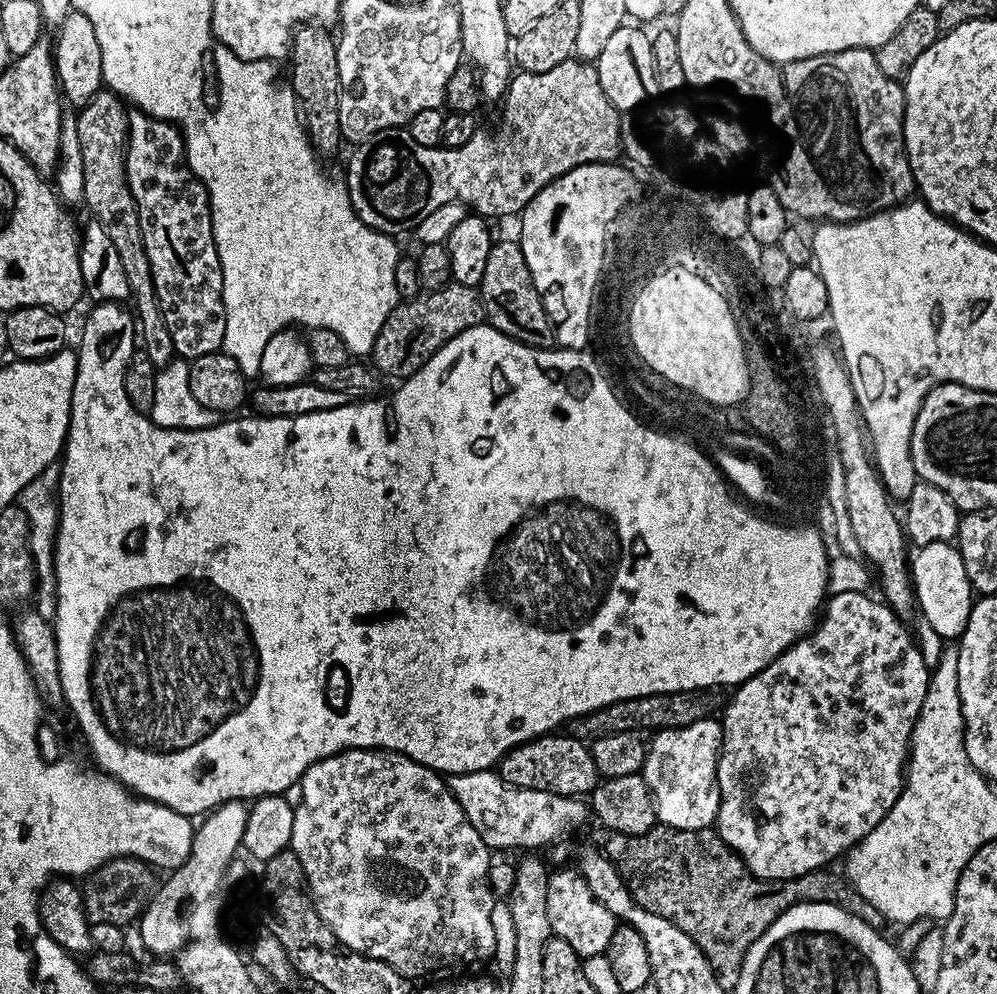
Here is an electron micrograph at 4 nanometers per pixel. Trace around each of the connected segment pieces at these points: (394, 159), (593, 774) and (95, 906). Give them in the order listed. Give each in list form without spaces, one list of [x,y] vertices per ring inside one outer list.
[[[573,58],[542,74],[517,71],[508,83],[500,106],[500,121],[493,132],[478,130],[474,138],[457,148],[418,146],[404,126],[378,130],[373,136],[359,141],[348,160],[348,172],[356,176],[354,204],[360,221],[376,232],[411,233],[426,214],[438,210],[438,206],[454,203],[465,205],[475,215],[485,218],[516,218],[551,180],[583,164],[606,164],[621,155],[622,116],[606,98],[602,82],[598,82],[595,63]]]
[[[564,732],[548,733],[513,748],[500,760],[498,771],[504,782],[523,789],[542,790],[573,798],[587,795],[599,784],[600,775],[585,741]]]
[[[117,856],[106,861],[87,877],[88,885],[85,883],[82,888],[88,919],[93,924],[110,922],[121,926],[128,926],[131,920],[132,923],[139,921],[148,911],[148,906],[158,891],[155,875],[157,873],[151,864],[146,864],[135,856]]]

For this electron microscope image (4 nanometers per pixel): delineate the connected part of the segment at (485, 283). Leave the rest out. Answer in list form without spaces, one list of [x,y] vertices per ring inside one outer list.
[[[497,239],[493,243],[478,291],[487,323],[493,328],[531,348],[551,348],[556,344],[556,329],[546,314],[542,298],[526,266],[526,258],[515,239]]]

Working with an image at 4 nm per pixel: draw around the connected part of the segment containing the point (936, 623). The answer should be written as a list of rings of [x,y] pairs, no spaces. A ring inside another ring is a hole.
[[[930,542],[930,546],[922,546],[921,548],[916,548],[915,551],[911,553],[910,556],[910,567],[912,569],[912,589],[916,592],[916,606],[919,615],[924,615],[924,620],[937,632],[940,636],[945,636],[948,642],[955,641],[963,632],[966,622],[970,618],[970,610],[972,609],[974,603],[974,593],[972,590],[972,583],[970,578],[966,574],[966,562],[962,562],[962,554],[960,553],[959,547],[952,542]]]

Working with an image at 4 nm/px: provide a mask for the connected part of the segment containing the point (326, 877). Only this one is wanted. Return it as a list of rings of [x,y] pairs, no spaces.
[[[350,748],[346,752],[339,752],[336,756],[325,756],[323,760],[314,762],[309,766],[305,770],[302,779],[300,779],[298,791],[300,791],[300,804],[298,800],[298,803],[295,805],[294,834],[292,835],[290,850],[296,855],[298,862],[302,862],[302,870],[308,879],[308,892],[312,899],[315,900],[317,910],[319,910],[324,921],[330,926],[330,930],[334,930],[336,937],[346,946],[350,946],[350,950],[358,950],[358,954],[369,956],[370,958],[378,958],[382,962],[394,966],[394,970],[398,970],[398,974],[409,978],[428,976],[431,972],[448,972],[451,968],[468,968],[471,964],[480,964],[483,960],[486,960],[486,962],[492,960],[492,955],[494,954],[494,926],[490,926],[490,914],[492,913],[494,897],[492,897],[492,888],[488,885],[488,855],[490,855],[490,849],[488,845],[482,842],[482,838],[478,838],[478,830],[474,830],[474,826],[470,826],[466,814],[462,814],[462,806],[458,806],[454,794],[450,794],[445,777],[441,773],[434,772],[432,769],[414,762],[411,758],[403,756],[400,752],[385,752],[371,748]]]

